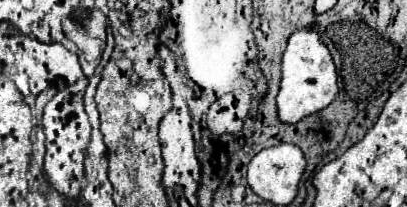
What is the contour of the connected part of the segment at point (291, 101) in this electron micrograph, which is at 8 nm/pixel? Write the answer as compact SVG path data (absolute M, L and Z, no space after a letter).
M289 38L281 72L283 78L281 90L277 94L277 110L283 124L297 124L305 116L327 108L337 96L337 72L329 50L319 42L319 38Z

